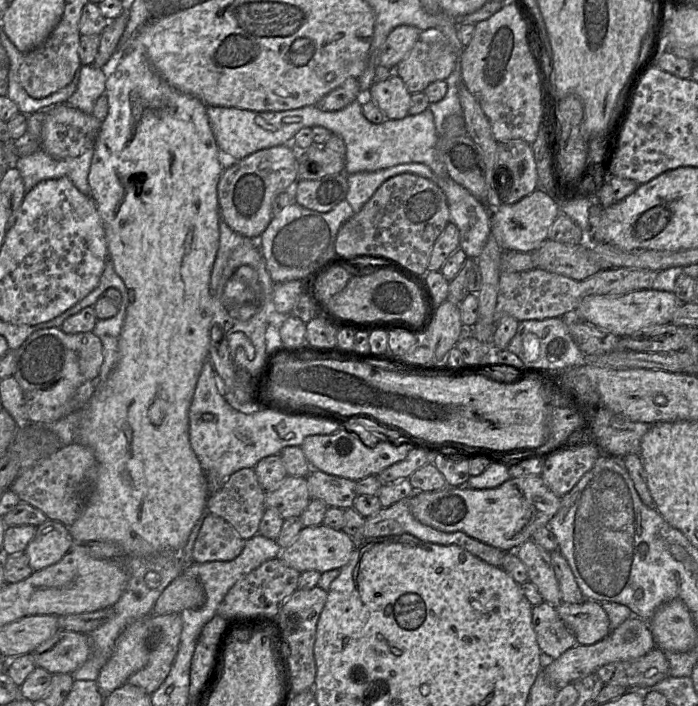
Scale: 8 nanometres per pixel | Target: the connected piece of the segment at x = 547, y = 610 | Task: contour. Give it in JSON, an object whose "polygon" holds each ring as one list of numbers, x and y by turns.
{"polygon":[[545,601,532,608,532,624,540,649,554,659,578,644,556,608]]}

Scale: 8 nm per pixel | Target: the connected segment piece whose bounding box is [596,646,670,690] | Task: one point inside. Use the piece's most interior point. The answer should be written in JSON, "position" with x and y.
{"position":[645,671]}

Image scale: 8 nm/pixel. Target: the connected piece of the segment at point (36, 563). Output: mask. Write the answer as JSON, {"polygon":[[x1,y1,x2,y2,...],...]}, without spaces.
{"polygon":[[46,519,36,527,36,533,25,553,33,572,59,562,74,546,68,528,62,523]]}

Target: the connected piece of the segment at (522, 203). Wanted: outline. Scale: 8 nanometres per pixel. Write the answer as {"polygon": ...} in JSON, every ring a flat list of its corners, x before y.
{"polygon":[[536,189,514,204,500,204,491,210,491,233,503,250,531,253,548,239,549,231,560,214,555,198]]}

